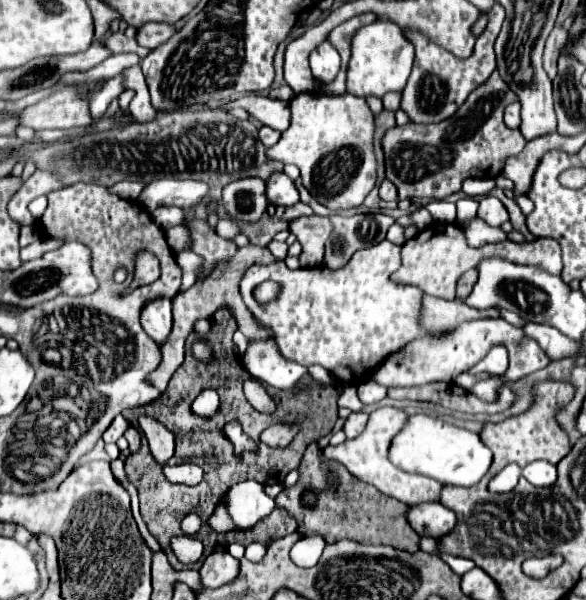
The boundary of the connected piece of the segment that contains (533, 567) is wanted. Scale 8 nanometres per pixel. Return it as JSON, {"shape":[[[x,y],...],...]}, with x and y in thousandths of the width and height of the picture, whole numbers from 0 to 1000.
{"shape":[[[935,925],[935,928],[908,928],[908,932],[898,932],[891,938],[891,952],[901,958],[901,962],[911,962],[911,965],[925,965],[932,962],[942,948],[949,948],[952,942],[959,938],[959,928],[956,925]]]}

